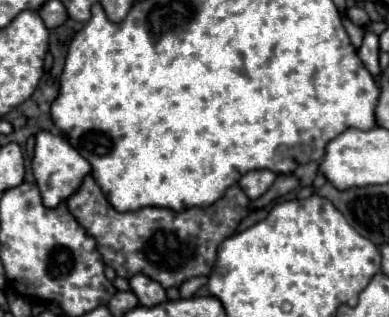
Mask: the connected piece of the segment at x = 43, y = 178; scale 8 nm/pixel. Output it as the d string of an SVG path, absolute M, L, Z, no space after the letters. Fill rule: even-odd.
M40 131L36 135L36 153L32 159L32 173L36 177L36 183L42 193L42 201L48 209L58 207L64 203L70 195L74 195L84 181L84 177L92 171L90 163L68 143L66 137L62 135L52 135L46 131Z

